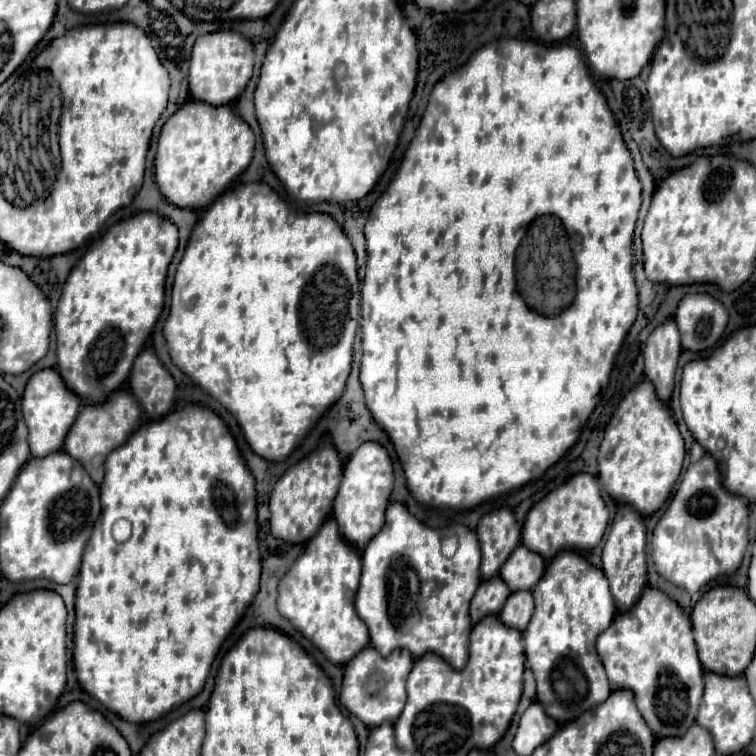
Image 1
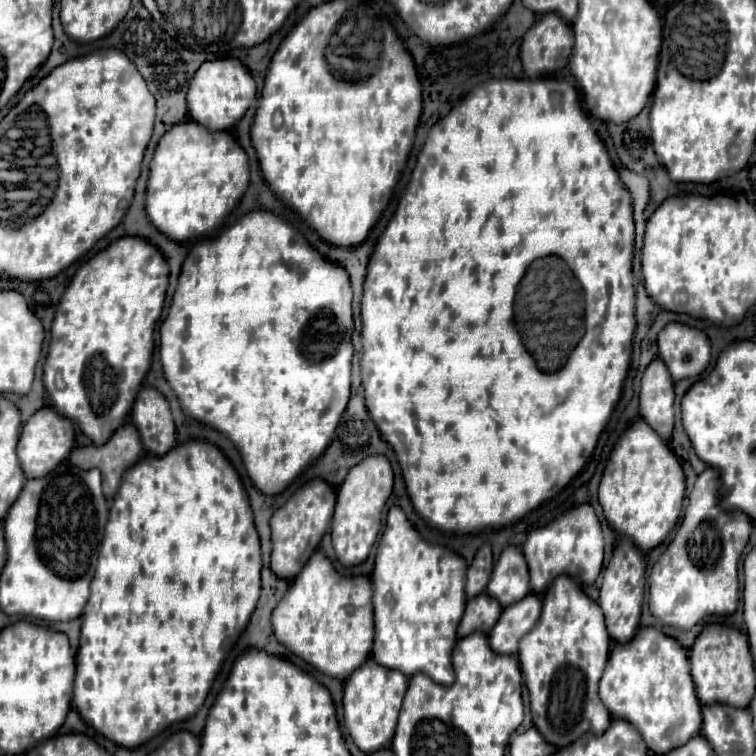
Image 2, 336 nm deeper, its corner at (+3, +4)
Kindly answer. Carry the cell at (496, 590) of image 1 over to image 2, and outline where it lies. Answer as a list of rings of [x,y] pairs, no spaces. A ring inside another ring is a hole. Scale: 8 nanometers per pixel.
[[[487,593],[469,599],[467,611],[463,613],[463,623],[459,623],[459,637],[471,635],[471,631],[483,631],[487,635],[495,625],[495,619],[499,619],[499,611],[499,601]]]

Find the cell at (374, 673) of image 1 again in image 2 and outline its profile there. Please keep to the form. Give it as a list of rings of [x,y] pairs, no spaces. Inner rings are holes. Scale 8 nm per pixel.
[[[367,659],[357,671],[351,673],[351,677],[345,681],[343,689],[343,719],[349,735],[353,737],[355,745],[365,751],[377,751],[379,747],[389,747],[393,733],[395,733],[395,723],[397,715],[401,709],[401,701],[407,689],[407,677],[401,671],[391,671],[373,659]]]

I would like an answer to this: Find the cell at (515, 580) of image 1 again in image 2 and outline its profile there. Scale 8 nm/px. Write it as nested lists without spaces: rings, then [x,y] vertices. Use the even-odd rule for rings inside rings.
[[[517,547],[503,549],[501,557],[495,563],[491,573],[487,593],[499,599],[501,607],[517,603],[519,599],[531,593],[529,585],[529,569],[523,559],[523,553]]]

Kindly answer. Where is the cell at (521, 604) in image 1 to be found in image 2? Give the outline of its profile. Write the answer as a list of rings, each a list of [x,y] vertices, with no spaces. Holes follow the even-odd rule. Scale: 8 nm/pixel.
[[[535,593],[527,595],[527,599],[521,599],[519,603],[513,603],[511,607],[505,607],[499,621],[489,633],[489,643],[493,651],[515,655],[519,649],[519,639],[537,623],[539,611],[541,597]]]

